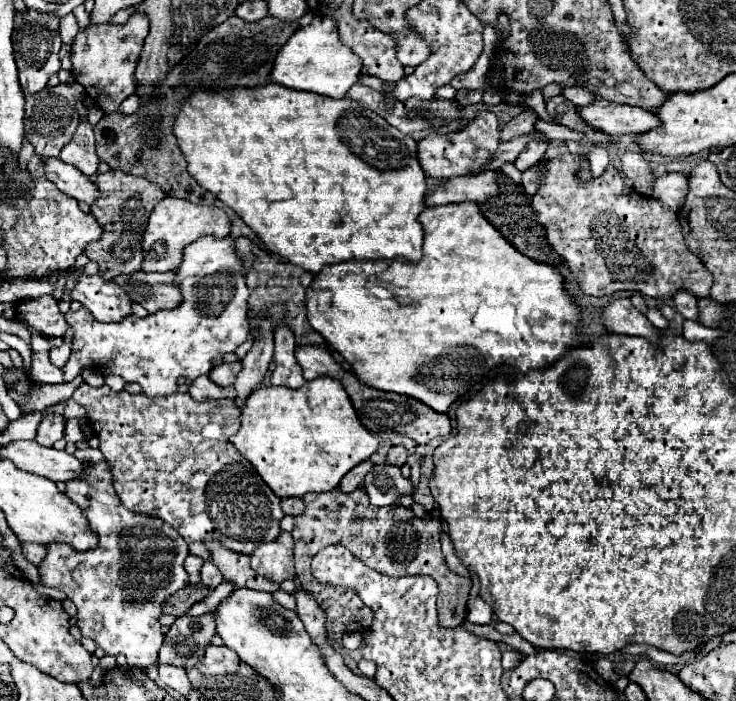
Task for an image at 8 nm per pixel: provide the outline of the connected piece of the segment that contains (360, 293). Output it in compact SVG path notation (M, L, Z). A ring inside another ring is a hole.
M450 203L442 207L428 207L420 213L420 225L424 229L424 245L422 245L422 259L418 263L408 263L402 257L390 259L390 261L350 261L350 263L338 263L328 265L322 269L322 273L314 275L314 281L310 283L310 289L306 289L306 309L308 309L308 321L314 331L318 331L326 345L330 349L338 351L352 367L352 373L358 377L360 383L368 387L376 387L380 391L392 391L408 397L416 397L430 409L436 409L438 413L446 413L448 407L468 393L468 387L478 383L478 377L482 377L486 371L494 369L500 363L510 363L518 367L518 371L526 373L530 369L544 369L552 365L558 357L562 357L570 347L578 343L578 323L580 321L580 309L574 305L574 299L566 293L562 277L556 269L550 265L532 261L524 257L520 251L516 251L506 239L500 237L500 233L482 217L476 203ZM318 291L332 291L332 305L328 311L318 309Z

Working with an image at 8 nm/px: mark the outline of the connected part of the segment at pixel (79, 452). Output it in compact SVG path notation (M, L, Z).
M88 447L88 449L77 449L74 453L75 457L78 457L82 463L98 463L98 461L105 461L101 451L97 448Z

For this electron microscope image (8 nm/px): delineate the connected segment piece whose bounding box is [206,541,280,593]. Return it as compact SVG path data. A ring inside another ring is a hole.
M212 541L206 543L206 549L208 549L214 565L218 565L218 569L222 571L224 579L234 581L236 587L248 587L248 589L256 589L256 591L268 591L268 593L274 593L280 587L274 581L266 581L266 577L258 577L258 573L254 573L254 569L250 567L248 555L230 551Z

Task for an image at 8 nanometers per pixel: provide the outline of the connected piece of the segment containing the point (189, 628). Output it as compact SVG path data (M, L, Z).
M210 613L202 617L182 615L174 621L164 643L160 647L158 663L176 665L176 667L194 667L202 661L204 649L210 645L210 639L216 635L216 623Z

